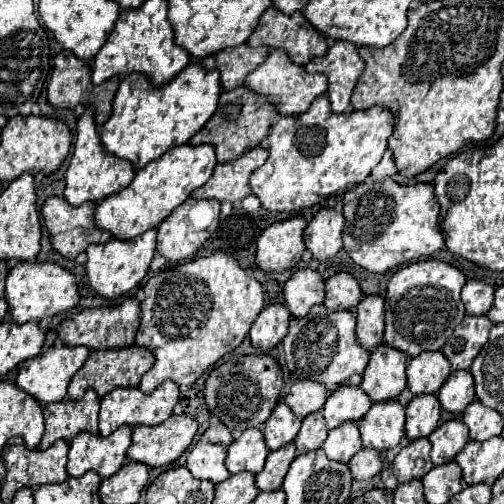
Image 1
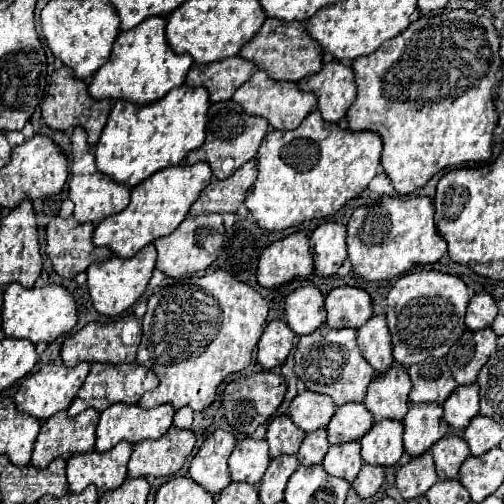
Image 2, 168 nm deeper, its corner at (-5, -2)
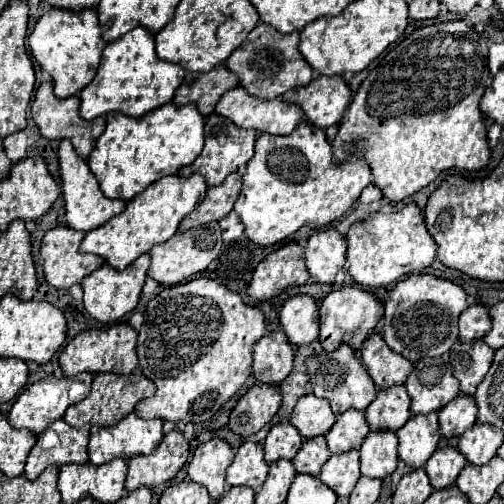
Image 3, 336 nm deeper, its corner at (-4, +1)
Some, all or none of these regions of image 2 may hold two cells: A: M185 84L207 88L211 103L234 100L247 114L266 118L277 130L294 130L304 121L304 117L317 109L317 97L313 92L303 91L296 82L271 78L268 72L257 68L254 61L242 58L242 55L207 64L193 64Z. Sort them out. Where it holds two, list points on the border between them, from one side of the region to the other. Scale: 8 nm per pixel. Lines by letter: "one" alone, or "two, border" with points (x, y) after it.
A: two, border (256, 66), (235, 90), (231, 98)

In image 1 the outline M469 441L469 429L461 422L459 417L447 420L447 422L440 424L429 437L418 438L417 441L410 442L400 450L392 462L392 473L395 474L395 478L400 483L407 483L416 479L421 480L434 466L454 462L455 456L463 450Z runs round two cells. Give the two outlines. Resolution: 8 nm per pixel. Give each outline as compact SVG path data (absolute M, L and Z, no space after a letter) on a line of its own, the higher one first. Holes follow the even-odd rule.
M459 417L447 420L428 437L431 443L430 457L434 466L454 462L455 456L470 441L467 426Z
M428 437L418 438L410 442L395 456L392 462L392 473L400 483L421 480L425 477L434 464L430 457L431 443Z

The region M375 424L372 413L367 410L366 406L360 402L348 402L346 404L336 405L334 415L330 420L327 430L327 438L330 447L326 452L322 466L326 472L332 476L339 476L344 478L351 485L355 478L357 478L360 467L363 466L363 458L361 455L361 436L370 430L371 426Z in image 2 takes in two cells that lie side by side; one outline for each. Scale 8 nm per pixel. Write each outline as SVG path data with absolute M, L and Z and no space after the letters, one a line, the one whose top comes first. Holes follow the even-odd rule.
M348 402L336 405L334 415L325 430L329 444L334 445L361 440L361 436L366 434L373 424L375 422L372 413L363 403Z
M360 441L330 445L322 466L332 476L344 478L352 485L363 466Z

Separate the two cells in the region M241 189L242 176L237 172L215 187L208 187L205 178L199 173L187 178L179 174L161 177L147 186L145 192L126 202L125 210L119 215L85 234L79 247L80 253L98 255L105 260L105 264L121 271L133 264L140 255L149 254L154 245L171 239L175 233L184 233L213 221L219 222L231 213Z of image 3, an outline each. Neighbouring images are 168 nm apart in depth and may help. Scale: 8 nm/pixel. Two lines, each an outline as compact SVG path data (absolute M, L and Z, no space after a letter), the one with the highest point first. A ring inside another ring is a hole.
M235 172L230 174L221 185L208 187L205 198L193 212L184 217L178 228L178 233L194 229L200 225L207 225L213 221L219 222L234 207L242 189L242 176Z
M199 173L187 178L179 174L161 177L157 182L145 188L145 192L126 202L125 210L116 217L89 231L80 244L80 253L98 255L117 271L126 269L140 255L149 254L154 245L168 241L178 232L184 217L188 217L205 198L208 185Z

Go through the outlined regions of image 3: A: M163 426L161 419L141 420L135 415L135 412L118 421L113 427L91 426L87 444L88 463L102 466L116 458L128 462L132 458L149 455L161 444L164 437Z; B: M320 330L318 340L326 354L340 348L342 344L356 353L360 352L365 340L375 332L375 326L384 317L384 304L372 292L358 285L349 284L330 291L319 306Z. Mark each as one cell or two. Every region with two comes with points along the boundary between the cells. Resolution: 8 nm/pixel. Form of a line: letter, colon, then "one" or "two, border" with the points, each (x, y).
A: one
B: one

